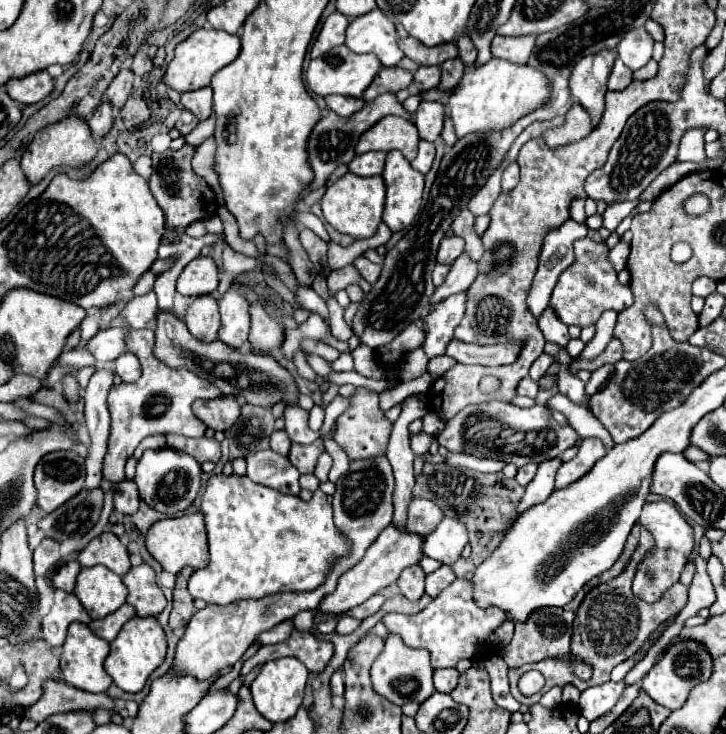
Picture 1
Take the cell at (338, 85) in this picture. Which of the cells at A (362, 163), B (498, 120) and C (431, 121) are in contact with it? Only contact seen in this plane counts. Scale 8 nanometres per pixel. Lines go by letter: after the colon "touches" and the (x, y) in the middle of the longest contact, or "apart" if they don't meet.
A: apart
B: apart
C: apart

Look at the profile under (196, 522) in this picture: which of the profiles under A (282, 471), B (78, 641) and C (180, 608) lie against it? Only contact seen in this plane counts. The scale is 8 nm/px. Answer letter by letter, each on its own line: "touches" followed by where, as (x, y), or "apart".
A: apart
B: apart
C: touches (183, 568)

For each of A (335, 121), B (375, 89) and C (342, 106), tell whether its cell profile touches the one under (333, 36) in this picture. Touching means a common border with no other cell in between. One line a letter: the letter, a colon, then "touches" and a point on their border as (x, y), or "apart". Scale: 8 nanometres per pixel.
A: apart
B: apart
C: apart

